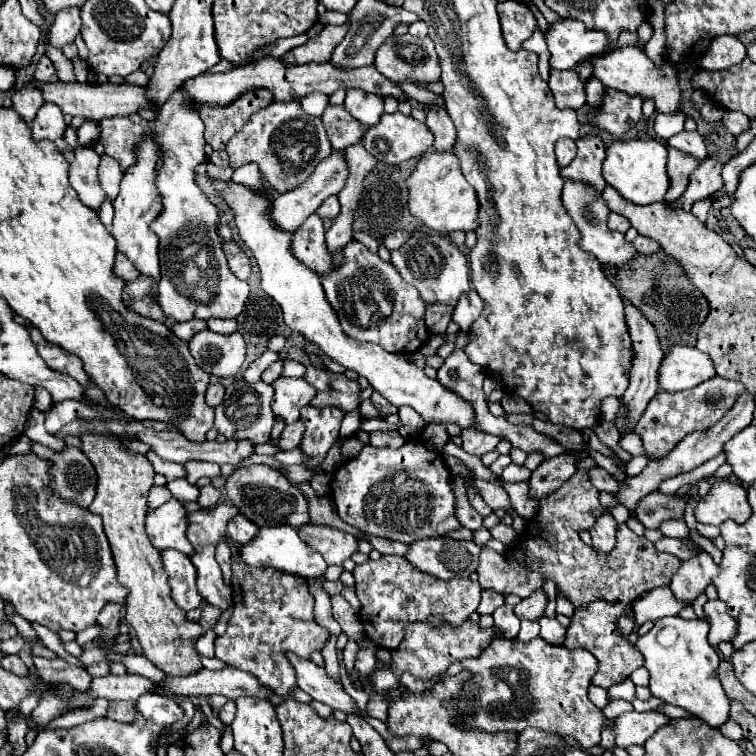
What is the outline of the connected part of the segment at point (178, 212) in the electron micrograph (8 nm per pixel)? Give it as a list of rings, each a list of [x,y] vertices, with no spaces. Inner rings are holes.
[[[178,87],[168,103],[160,109],[156,121],[142,121],[140,115],[106,117],[100,121],[100,141],[106,155],[120,161],[122,169],[134,163],[134,145],[146,131],[156,133],[158,145],[164,151],[164,167],[158,173],[156,185],[162,195],[162,215],[152,223],[152,231],[160,239],[160,283],[158,305],[172,321],[238,317],[250,295],[248,281],[236,279],[226,263],[216,233],[218,209],[194,183],[194,167],[204,161],[204,123],[194,107],[194,99]]]

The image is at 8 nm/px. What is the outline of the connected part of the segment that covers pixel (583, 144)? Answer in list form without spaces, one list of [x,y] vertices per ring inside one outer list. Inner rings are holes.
[[[588,135],[580,137],[576,143],[578,155],[566,169],[562,169],[562,177],[592,183],[602,191],[606,187],[606,181],[602,179],[602,161],[606,157],[602,139],[596,135]]]

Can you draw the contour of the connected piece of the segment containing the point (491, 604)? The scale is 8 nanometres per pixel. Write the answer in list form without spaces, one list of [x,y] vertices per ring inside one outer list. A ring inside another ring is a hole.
[[[482,589],[482,601],[478,605],[478,613],[486,615],[492,613],[494,609],[498,609],[500,605],[504,605],[504,597],[498,591],[490,591],[490,589]]]

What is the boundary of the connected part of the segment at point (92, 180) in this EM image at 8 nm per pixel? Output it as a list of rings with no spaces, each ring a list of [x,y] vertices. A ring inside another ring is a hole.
[[[78,147],[74,151],[74,161],[70,163],[70,185],[74,185],[80,199],[96,211],[106,199],[98,181],[98,165],[100,155],[92,147]]]

